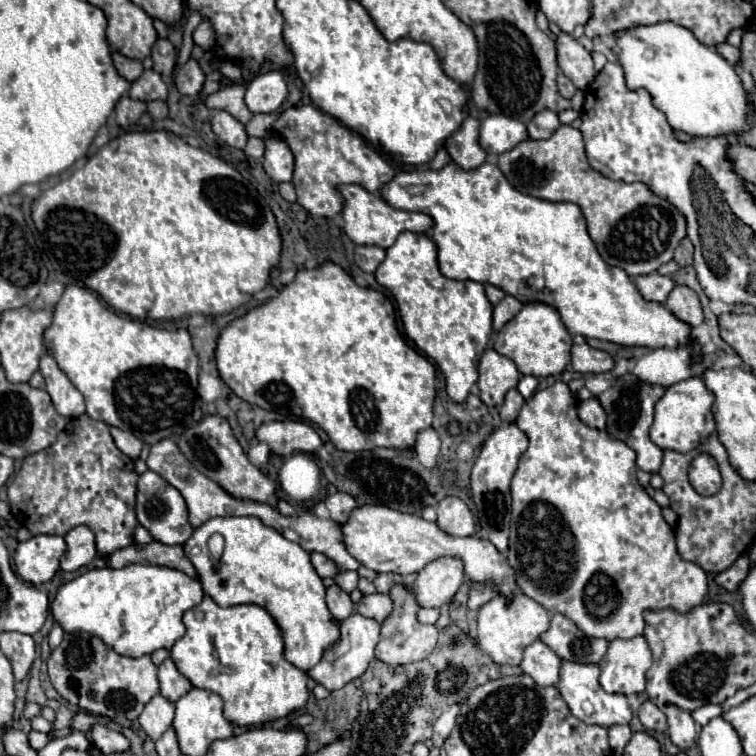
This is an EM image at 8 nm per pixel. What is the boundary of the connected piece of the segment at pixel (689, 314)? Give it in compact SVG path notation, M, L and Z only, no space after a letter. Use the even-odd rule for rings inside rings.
M676 286L668 300L666 300L666 308L676 316L680 318L682 322L686 322L688 326L696 328L704 322L704 314L702 314L702 308L700 308L700 300L696 296L694 290L690 290L688 286Z

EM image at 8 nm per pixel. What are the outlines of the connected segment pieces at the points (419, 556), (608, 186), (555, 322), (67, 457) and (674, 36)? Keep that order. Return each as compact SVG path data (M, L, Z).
M360 506L350 514L350 520L342 524L340 528L344 532L344 544L348 552L360 564L376 572L412 574L412 572L420 572L432 560L452 556L452 558L462 560L464 576L468 578L468 582L492 584L494 592L504 596L508 604L520 590L516 586L514 568L508 564L502 552L498 552L496 546L486 538L478 538L478 536L458 538L458 536L444 532L436 522L428 522L416 514L402 514L386 506Z
M562 124L548 140L524 140L516 144L512 150L502 152L496 164L504 172L508 182L512 186L518 186L516 190L534 198L542 198L550 202L574 202L576 206L580 206L582 216L586 220L588 234L594 240L594 246L602 256L602 260L610 266L622 268L628 276L636 278L636 276L646 276L650 272L656 272L662 264L674 258L676 246L680 244L682 236L686 236L684 216L672 204L666 204L666 200L654 196L650 188L646 188L642 182L634 182L634 184L614 182L604 178L596 170L592 170L586 160L582 134L572 126Z
M542 302L524 304L520 314L514 316L514 320L510 320L510 324L502 328L502 332L498 332L494 342L494 350L514 360L520 374L532 374L536 378L562 374L570 364L570 348L572 348L572 336L562 324L558 310Z
M84 414L72 418L50 448L24 458L20 474L16 474L8 486L8 504L12 514L28 530L34 528L30 530L34 536L66 536L80 524L88 526L96 536L98 554L110 556L118 548L134 544L134 530L138 526L134 512L136 482L134 462L116 448L108 426Z
M658 22L652 26L630 28L626 32L620 32L616 36L616 44L620 48L618 60L624 68L628 88L646 88L652 96L654 106L666 114L668 124L674 130L682 130L696 138L702 138L702 136L714 138L714 136L730 136L730 134L740 136L746 132L750 114L752 114L752 102L748 100L748 92L744 90L736 68L730 66L716 52L716 48L710 48L710 46L704 46L702 42L698 42L690 30L686 30L678 24Z

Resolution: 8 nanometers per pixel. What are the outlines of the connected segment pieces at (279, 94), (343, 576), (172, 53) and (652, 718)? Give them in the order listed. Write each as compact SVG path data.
M278 70L264 72L250 80L246 88L246 106L250 112L276 112L288 98L288 84Z
M340 572L334 576L334 584L350 594L358 584L358 574L356 572Z
M158 38L152 46L152 60L154 60L154 70L160 76L170 76L174 64L176 64L176 48L168 38Z
M644 700L640 704L638 710L638 718L640 722L648 728L648 730L656 730L656 732L666 732L668 722L666 722L666 714L652 702L652 700Z

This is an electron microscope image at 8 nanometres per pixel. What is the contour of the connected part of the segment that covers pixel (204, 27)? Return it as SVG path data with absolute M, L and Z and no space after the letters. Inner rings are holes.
M202 20L200 26L194 30L194 42L200 48L212 48L214 46L214 30L210 28L210 24L206 24L206 20Z

